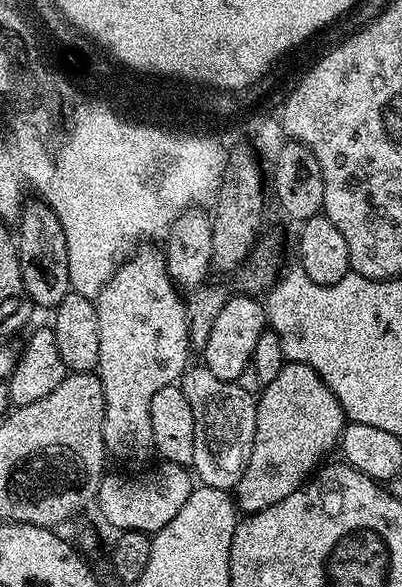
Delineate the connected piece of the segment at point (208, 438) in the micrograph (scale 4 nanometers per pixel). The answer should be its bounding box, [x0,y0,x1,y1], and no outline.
[178,364,256,491]

